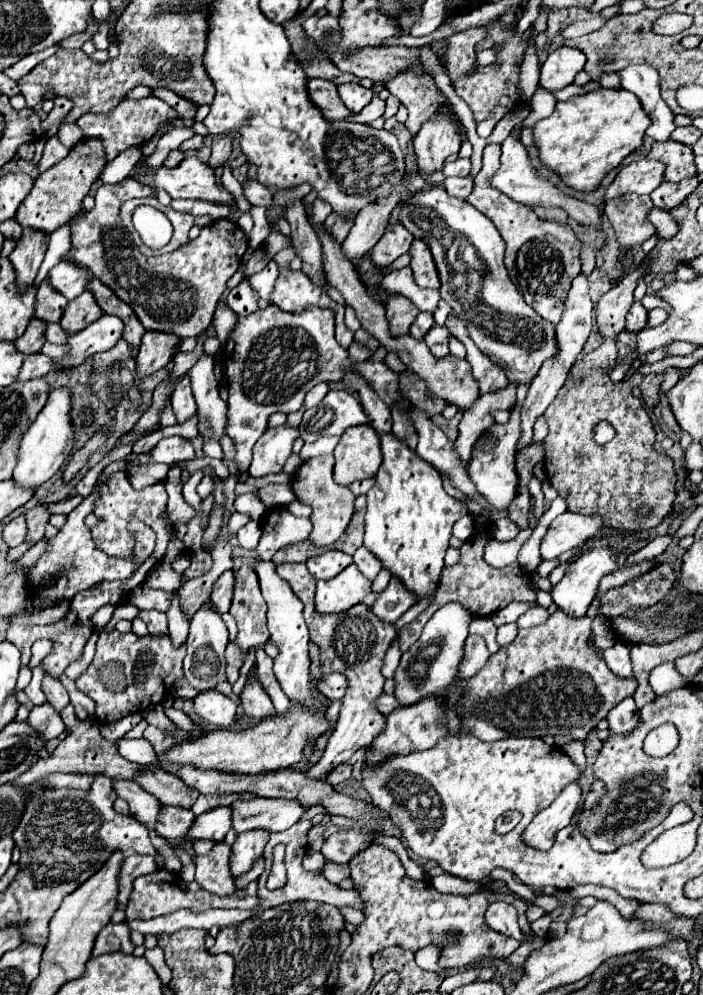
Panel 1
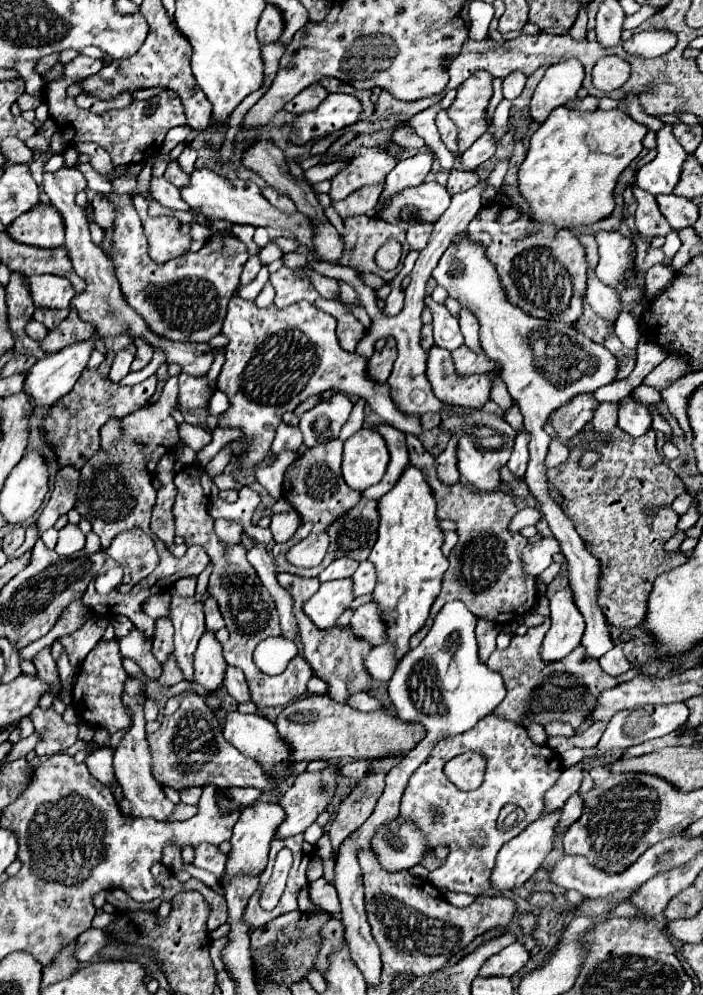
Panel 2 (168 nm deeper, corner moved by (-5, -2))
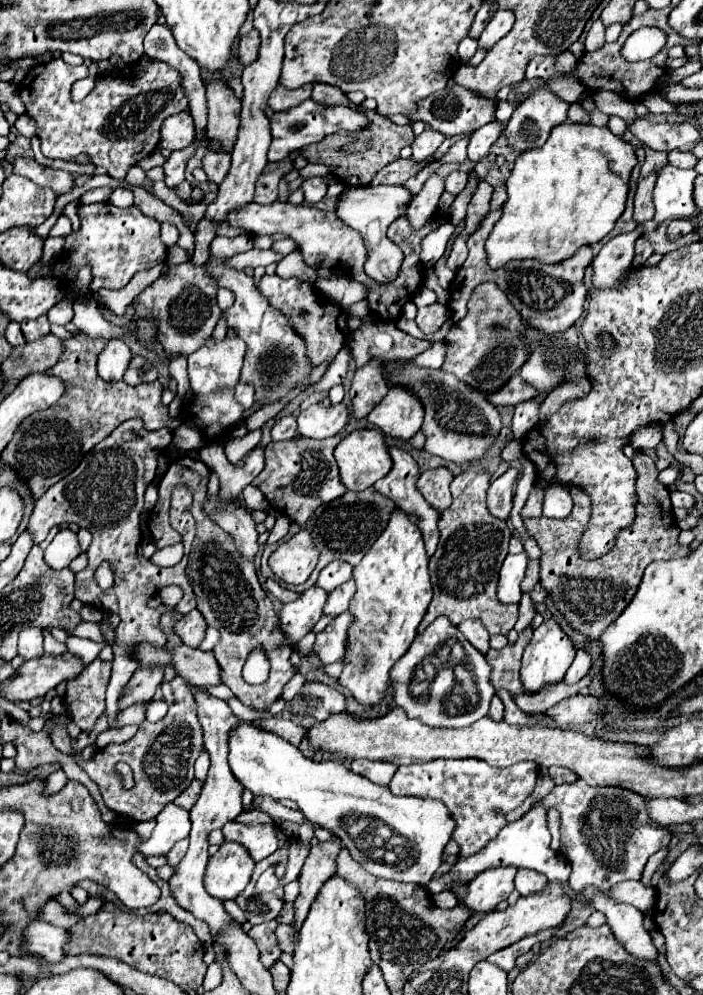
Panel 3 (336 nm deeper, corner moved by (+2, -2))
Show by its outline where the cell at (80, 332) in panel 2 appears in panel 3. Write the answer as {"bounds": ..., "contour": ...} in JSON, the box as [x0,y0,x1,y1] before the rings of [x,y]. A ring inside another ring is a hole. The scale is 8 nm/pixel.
{"bounds":[1,334,63,394],"contour":[[[55,334],[41,336],[35,342],[25,342],[23,346],[13,348],[11,356],[1,364],[1,372],[5,372],[5,388],[1,392],[9,394],[17,380],[31,372],[45,372],[53,364],[57,364],[59,356],[63,354],[63,340],[59,340]]]}

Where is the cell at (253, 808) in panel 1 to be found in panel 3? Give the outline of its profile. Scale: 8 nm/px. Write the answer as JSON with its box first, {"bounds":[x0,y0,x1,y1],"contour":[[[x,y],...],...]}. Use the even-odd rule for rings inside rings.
{"bounds":[205,842,255,900],"contour":[[[225,842],[209,858],[205,872],[205,888],[211,896],[219,900],[237,898],[253,874],[255,862],[249,856],[249,850],[239,842]]]}

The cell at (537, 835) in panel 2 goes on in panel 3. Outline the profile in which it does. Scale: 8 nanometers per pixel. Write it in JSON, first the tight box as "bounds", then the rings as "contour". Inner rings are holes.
{"bounds":[463,866,517,912],"contour":[[[493,866],[483,870],[473,878],[467,886],[467,896],[463,904],[471,908],[471,912],[491,912],[501,900],[513,892],[513,878],[517,868],[513,866]]]}

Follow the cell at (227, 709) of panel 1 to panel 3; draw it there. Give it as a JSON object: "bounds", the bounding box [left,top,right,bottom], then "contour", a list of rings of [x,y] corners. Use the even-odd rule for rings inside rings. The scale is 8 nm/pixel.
{"bounds":[229,722,455,886],"contour":[[[241,722],[237,728],[229,732],[229,766],[235,778],[253,794],[267,794],[277,800],[289,798],[299,804],[299,810],[313,822],[319,824],[333,834],[337,834],[343,844],[349,848],[351,856],[373,876],[397,882],[413,882],[425,886],[437,866],[441,864],[443,846],[449,842],[451,832],[455,828],[449,810],[441,802],[423,800],[415,796],[393,796],[387,786],[373,784],[363,776],[347,770],[343,764],[327,762],[313,762],[305,758],[297,746],[287,742],[285,738],[267,732],[263,728],[253,726],[251,722]]]}

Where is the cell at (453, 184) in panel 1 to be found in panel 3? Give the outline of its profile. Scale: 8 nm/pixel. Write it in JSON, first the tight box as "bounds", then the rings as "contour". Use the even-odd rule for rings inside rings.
{"bounds":[445,172,467,196],"contour":[[[451,172],[447,178],[445,178],[445,190],[451,192],[453,196],[457,196],[467,184],[467,172]]]}

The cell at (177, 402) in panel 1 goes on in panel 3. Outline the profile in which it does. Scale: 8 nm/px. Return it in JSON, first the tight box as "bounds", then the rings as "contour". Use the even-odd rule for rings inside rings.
{"bounds":[187,338,245,398],"contour":[[[227,338],[219,344],[207,342],[203,348],[189,354],[187,372],[193,396],[201,398],[235,386],[243,354],[245,344],[237,338]]]}

